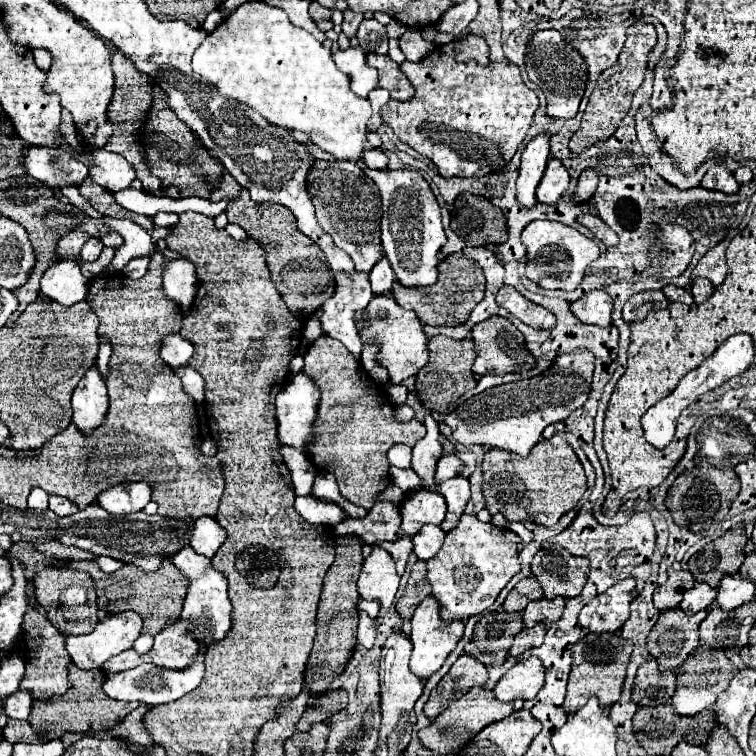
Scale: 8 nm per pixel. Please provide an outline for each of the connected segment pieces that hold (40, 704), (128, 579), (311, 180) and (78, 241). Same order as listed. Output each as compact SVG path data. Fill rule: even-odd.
M69 664L69 692L65 692L63 696L53 696L51 700L33 700L33 708L29 714L29 722L31 726L41 732L49 732L49 738L59 738L65 732L85 732L91 728L111 728L113 724L117 724L117 720L121 720L123 716L127 716L133 708L137 708L139 704L135 702L117 702L109 696L105 696L103 692L103 682L105 682L105 672L103 670L79 670L75 664Z
M93 560L69 562L69 566L75 568L75 570L87 572L93 578L95 590L97 590L97 606L101 610L111 612L111 614L125 612L125 610L137 612L143 618L141 634L155 636L157 632L161 632L165 622L177 620L177 616L181 614L181 604L183 604L183 598L185 598L185 592L187 592L187 580L179 572L179 568L169 560L165 560L161 564L159 572L153 572L153 574L143 574L139 568L133 568L129 564L119 568L115 574L105 574L105 572L99 570L99 566Z
M315 160L313 168L307 172L307 192L315 206L315 216L321 228L333 238L333 242L345 250L357 270L369 272L373 264L383 256L381 252L381 198L373 180L353 162L329 162Z
M71 232L67 236L63 236L59 242L57 242L57 248L55 248L55 256L57 260L65 260L65 258L75 258L81 250L81 246L87 242L89 236L85 236L85 232Z

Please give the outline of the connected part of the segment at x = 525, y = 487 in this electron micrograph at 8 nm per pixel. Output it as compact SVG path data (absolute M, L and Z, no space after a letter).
M555 434L549 440L541 440L527 458L521 458L513 452L505 452L505 450L489 450L483 458L483 496L485 496L485 508L489 510L489 514L503 514L509 522L525 522L531 520L535 524L543 524L543 526L553 526L557 524L557 520L571 510L583 496L583 492L587 490L587 480L585 480L585 472L583 466L579 462L579 458L575 456L573 448L569 446L567 440L563 440L559 434Z

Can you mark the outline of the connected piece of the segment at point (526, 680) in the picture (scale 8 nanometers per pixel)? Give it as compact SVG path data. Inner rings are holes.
M527 656L521 658L511 670L507 670L497 686L493 688L493 694L501 702L511 702L515 698L531 700L541 690L545 680L545 668L539 658Z

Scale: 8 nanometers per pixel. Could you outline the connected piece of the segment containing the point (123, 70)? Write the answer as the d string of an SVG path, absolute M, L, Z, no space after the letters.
M111 48L111 64L113 64L113 74L115 74L115 94L113 100L109 104L109 124L113 124L113 136L109 136L109 144L105 144L105 150L109 152L117 152L123 158L127 158L127 162L135 168L137 178L143 182L143 188L151 194L165 194L171 198L179 198L177 188L167 188L165 192L159 190L159 180L157 176L149 174L145 162L143 162L143 154L141 154L141 146L139 146L139 126L145 120L145 114L151 106L151 88L149 88L149 76L145 76L143 72L139 72L119 50Z

